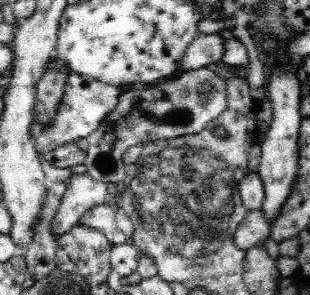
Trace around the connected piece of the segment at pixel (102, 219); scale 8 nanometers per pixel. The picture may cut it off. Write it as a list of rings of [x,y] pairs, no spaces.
[[[105,202],[86,211],[82,215],[82,219],[78,221],[78,224],[100,230],[112,245],[128,244],[130,243],[130,238],[116,226],[116,217],[114,216],[116,211],[117,207],[114,204]]]

